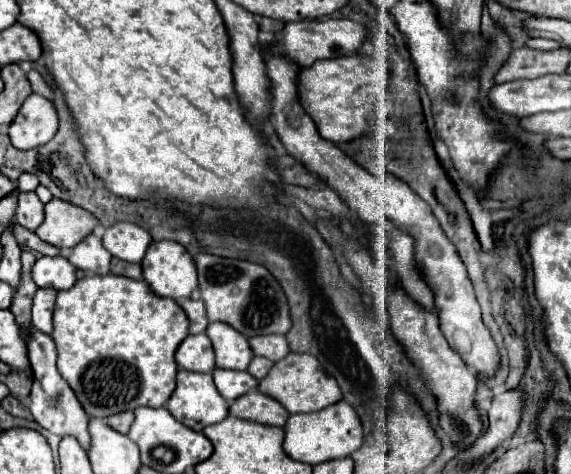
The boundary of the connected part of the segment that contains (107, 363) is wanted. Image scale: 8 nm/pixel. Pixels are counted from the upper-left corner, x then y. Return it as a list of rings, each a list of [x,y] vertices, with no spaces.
[[[90,274],[78,280],[70,290],[58,292],[56,296],[52,338],[58,348],[58,370],[74,390],[88,416],[108,418],[140,406],[164,406],[176,388],[178,364],[174,360],[174,352],[186,336],[188,318],[184,316],[184,310],[172,298],[152,294],[144,280]]]

